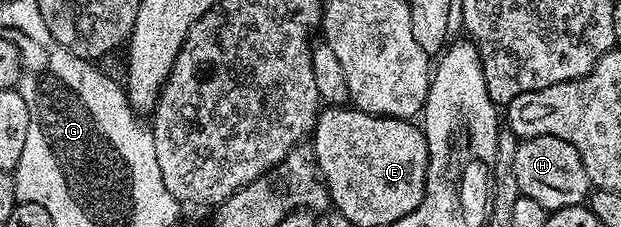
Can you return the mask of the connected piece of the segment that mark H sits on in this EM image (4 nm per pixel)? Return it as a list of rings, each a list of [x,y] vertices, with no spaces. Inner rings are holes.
[[[539,135],[518,140],[515,151],[515,183],[519,183],[522,197],[535,199],[535,203],[539,203],[539,207],[547,211],[566,209],[572,205],[585,205],[591,192],[591,182],[583,167],[583,159],[579,159],[579,151],[575,151],[571,143],[555,135]]]

